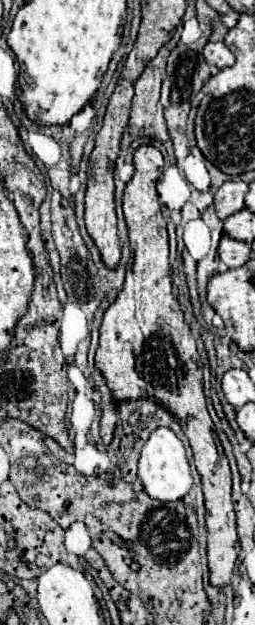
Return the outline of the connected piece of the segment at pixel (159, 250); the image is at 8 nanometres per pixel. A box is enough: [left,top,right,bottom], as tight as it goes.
[96,145,238,587]

